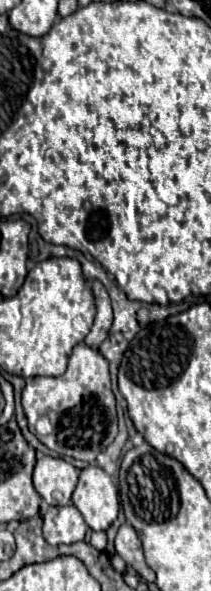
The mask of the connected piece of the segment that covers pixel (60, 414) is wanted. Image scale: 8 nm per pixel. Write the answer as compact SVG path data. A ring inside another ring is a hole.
M79 343L73 349L67 371L61 377L27 379L21 403L31 431L41 415L49 417L53 433L39 437L39 441L63 457L95 461L95 457L107 449L117 435L117 411L109 381L109 363L97 349L91 349L85 343Z

